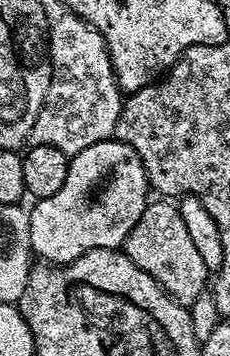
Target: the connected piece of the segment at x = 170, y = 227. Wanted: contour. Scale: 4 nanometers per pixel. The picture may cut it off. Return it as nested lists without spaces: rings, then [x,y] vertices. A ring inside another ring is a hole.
[[[170,201],[158,202],[162,203],[147,202],[140,221],[136,221],[132,233],[128,233],[124,244],[124,254],[137,267],[144,269],[144,273],[148,273],[148,277],[156,280],[174,300],[180,304],[188,305],[192,301],[196,301],[196,297],[200,297],[202,291],[207,290],[208,272],[204,261],[200,258],[200,252],[196,250],[196,245],[192,242],[191,235],[188,234],[188,225],[184,225],[184,217],[180,217],[177,206]]]

